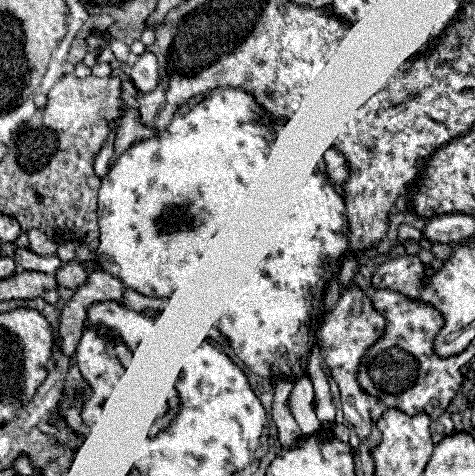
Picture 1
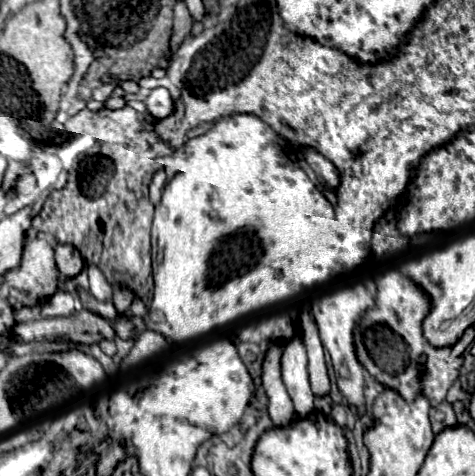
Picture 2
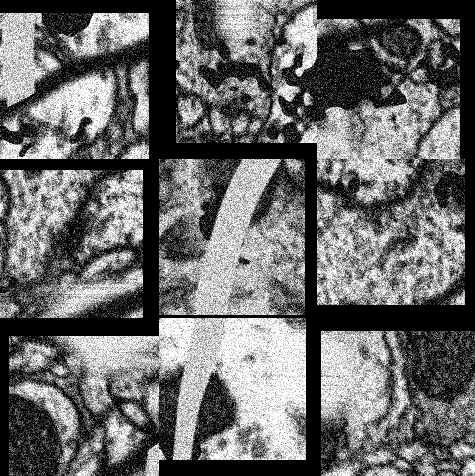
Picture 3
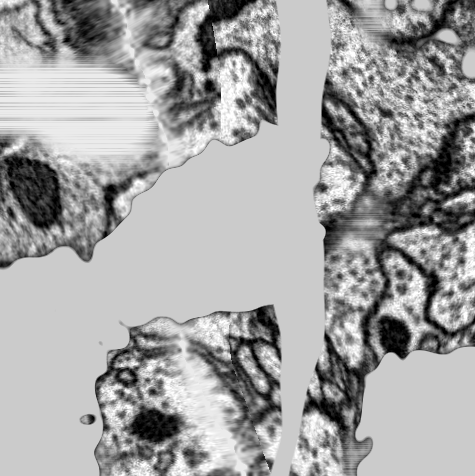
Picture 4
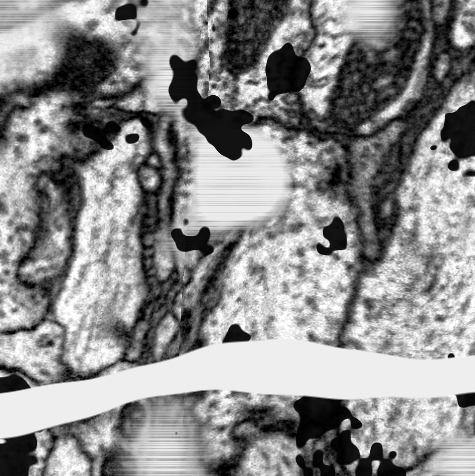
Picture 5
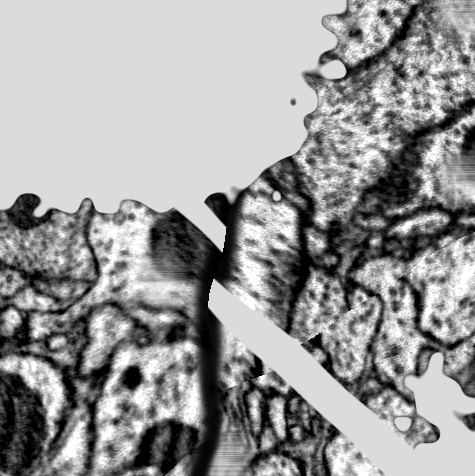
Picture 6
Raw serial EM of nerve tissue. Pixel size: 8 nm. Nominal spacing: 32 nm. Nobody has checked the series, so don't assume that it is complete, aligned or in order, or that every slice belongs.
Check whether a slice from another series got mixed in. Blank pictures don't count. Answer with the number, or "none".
5

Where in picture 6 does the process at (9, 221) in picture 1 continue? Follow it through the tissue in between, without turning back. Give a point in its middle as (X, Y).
(8, 282)

